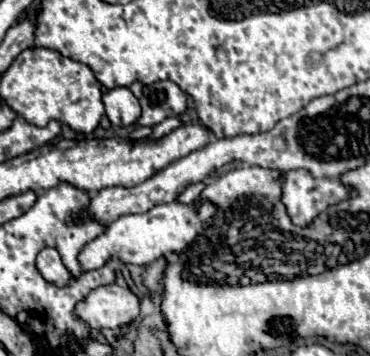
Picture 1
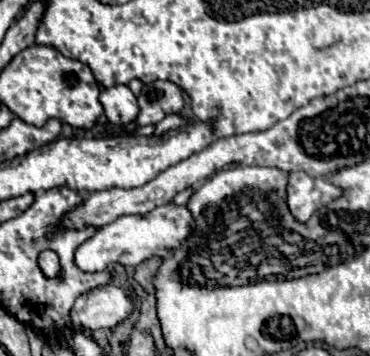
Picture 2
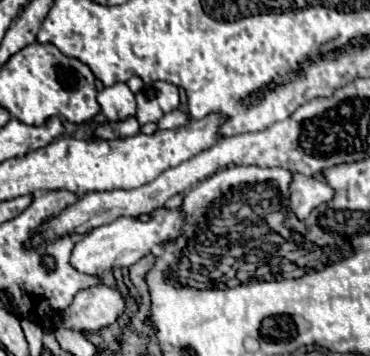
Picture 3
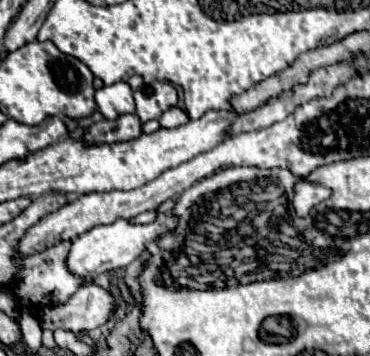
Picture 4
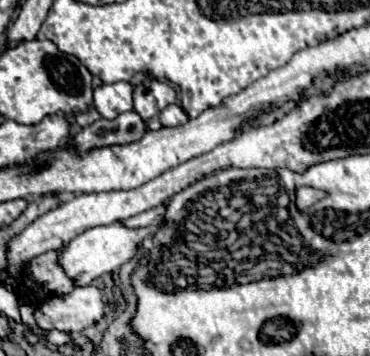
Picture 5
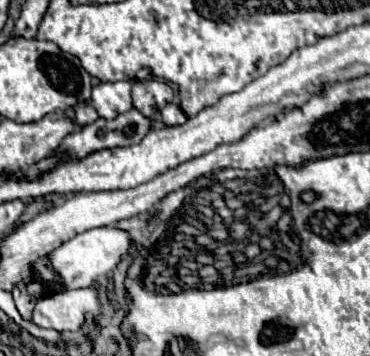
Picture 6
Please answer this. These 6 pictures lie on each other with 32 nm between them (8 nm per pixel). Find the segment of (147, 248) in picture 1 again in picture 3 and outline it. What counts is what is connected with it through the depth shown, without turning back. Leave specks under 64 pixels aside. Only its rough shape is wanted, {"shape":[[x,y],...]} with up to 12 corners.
{"shape":[[184,214],[118,218],[76,242],[82,274],[128,268],[150,248],[182,234]]}

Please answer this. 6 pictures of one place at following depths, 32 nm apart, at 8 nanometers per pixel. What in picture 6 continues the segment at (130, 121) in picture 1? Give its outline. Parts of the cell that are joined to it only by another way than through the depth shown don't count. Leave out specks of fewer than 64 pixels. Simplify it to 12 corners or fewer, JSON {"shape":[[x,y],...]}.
{"shape":[[100,82],[90,104],[112,120],[132,108],[132,82]]}

